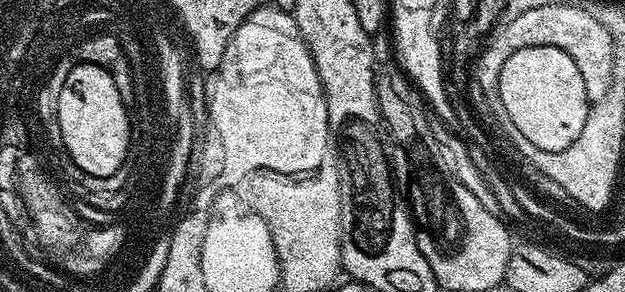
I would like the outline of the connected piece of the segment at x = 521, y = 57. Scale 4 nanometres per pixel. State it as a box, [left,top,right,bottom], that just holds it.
[498,47,590,151]

